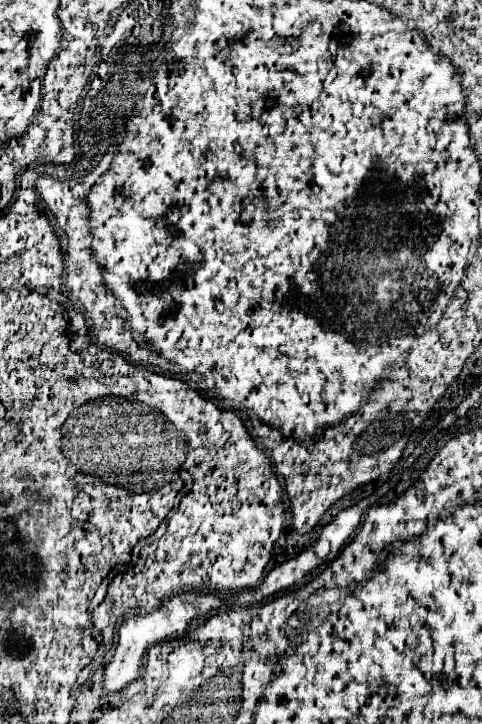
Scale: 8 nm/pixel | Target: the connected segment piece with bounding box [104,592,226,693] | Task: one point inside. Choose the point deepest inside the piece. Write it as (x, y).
(138, 633)

